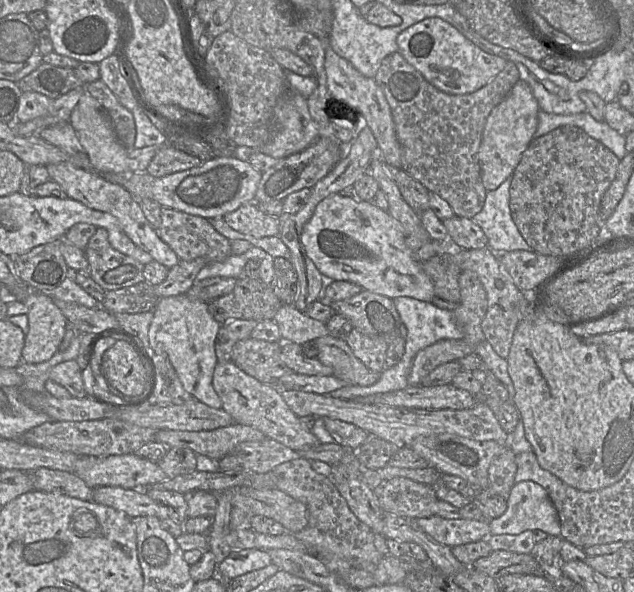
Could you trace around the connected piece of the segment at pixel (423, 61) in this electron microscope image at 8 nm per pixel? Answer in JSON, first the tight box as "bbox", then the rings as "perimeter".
{"bbox":[396,17,506,94],"perimeter":[[[438,17],[426,18],[403,30],[396,39],[398,52],[434,87],[448,94],[477,91],[499,74],[506,60],[489,54],[454,26]]]}

